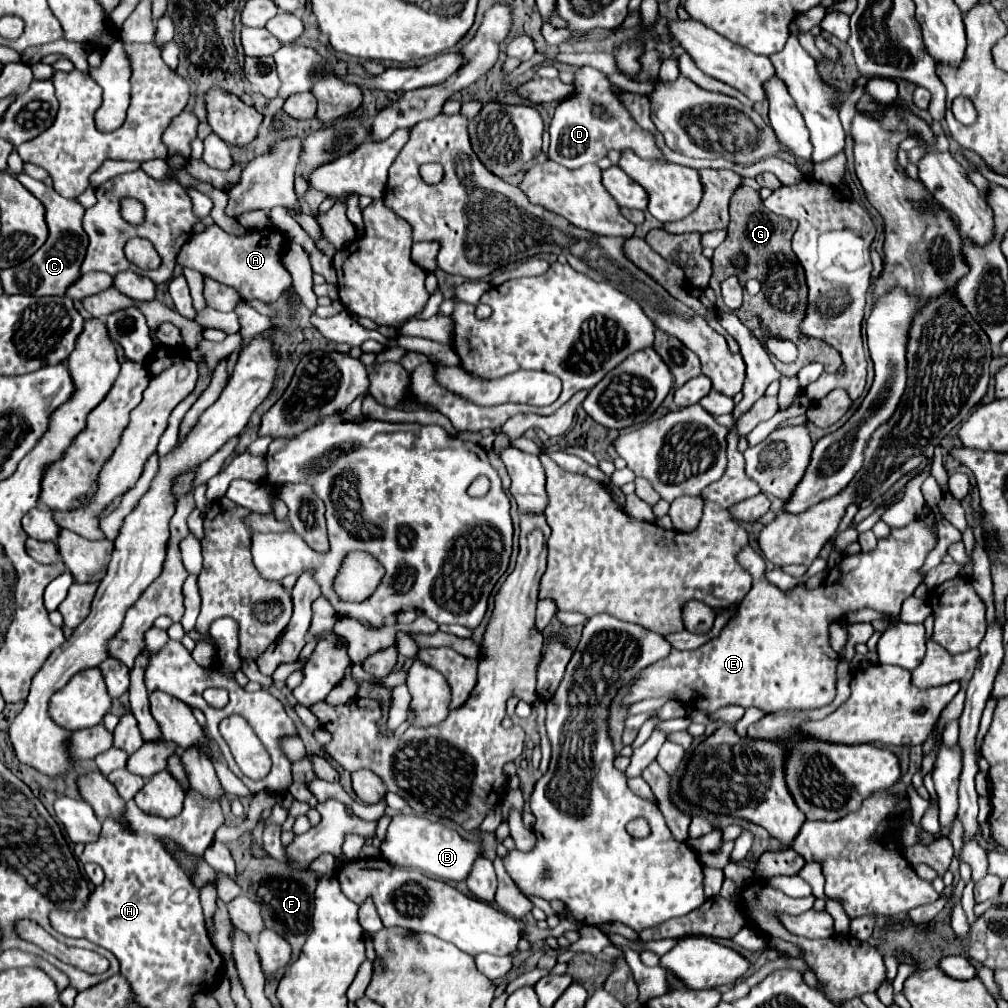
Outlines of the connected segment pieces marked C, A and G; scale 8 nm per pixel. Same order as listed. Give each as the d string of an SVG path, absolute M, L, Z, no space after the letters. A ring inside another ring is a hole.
M19 175L17 177L23 187L27 187L45 207L45 223L49 227L49 237L45 241L45 245L33 253L33 257L29 257L27 261L3 269L1 271L1 285L5 289L5 293L15 295L15 293L35 293L35 295L65 295L67 285L73 285L79 277L81 277L81 263L89 245L89 237L81 227L81 219L83 219L83 207L77 201L65 199L61 197L53 187L43 185L41 181L31 179L29 175Z
M209 225L205 231L193 233L187 239L187 245L183 245L177 255L177 265L191 267L205 277L237 289L243 299L261 299L269 303L277 301L279 295L291 287L291 273L281 263L285 241L285 235L281 235L277 229L247 231L243 237L235 237L217 225Z
M741 185L733 193L731 203L729 203L729 217L731 217L731 221L729 221L729 227L727 227L727 239L715 249L715 255L711 259L713 277L711 277L709 287L717 293L719 311L729 311L723 305L723 299L721 299L721 293L719 293L721 291L719 285L721 285L723 279L727 279L729 275L735 275L739 281L745 283L747 279L755 277L761 283L761 291L755 297L745 295L743 305L733 313L741 319L741 323L753 335L761 337L759 321L765 321L771 329L777 329L785 337L791 337L799 347L797 361L781 363L775 355L771 355L773 365L787 377L795 377L801 371L801 367L805 367L811 361L819 361L819 363L825 365L827 373L835 373L839 369L839 365L843 363L841 355L833 347L829 347L827 343L817 341L817 339L809 339L807 335L803 335L799 331L799 325L801 325L801 321L805 317L805 309L807 309L807 283L805 283L803 267L797 261L795 253L791 251L791 237L797 229L797 221L787 219L787 217L779 217L779 215L767 211L763 207L759 193L751 187L747 187L747 185ZM735 253L747 253L747 269L743 269L743 273L735 273L735 269L731 269L731 257L735 257Z

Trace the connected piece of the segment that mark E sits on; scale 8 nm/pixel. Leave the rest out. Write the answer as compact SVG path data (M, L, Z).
M915 519L905 527L899 529L893 527L887 537L877 539L877 547L873 551L845 555L843 563L839 567L833 567L829 577L819 587L807 589L805 583L797 583L789 591L781 591L779 587L763 579L765 561L757 551L753 551L747 545L737 555L737 559L753 575L753 587L741 601L737 615L721 629L721 633L715 639L707 641L705 645L691 651L673 649L663 661L657 661L655 665L643 669L643 673L639 673L639 677L631 685L629 693L623 697L621 705L631 707L633 703L651 697L673 697L675 701L681 701L691 709L701 709L709 715L727 705L739 705L743 709L757 707L765 713L775 713L781 709L817 709L829 705L835 699L835 683L837 683L835 671L839 663L839 655L829 643L831 623L839 621L845 613L865 607L883 613L883 619L887 623L895 621L899 617L905 597L911 597L915 589L923 583L925 575L921 573L921 567L925 563L927 553L935 545L937 545L935 527L927 525L921 519Z

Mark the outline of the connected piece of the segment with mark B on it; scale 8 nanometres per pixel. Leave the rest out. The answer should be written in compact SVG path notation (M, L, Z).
M397 813L391 817L387 827L385 841L379 845L381 857L395 867L411 867L419 869L431 877L441 881L463 881L473 867L473 861L481 855L481 843L467 841L457 835L457 831L433 823L429 819L421 819L413 813Z

